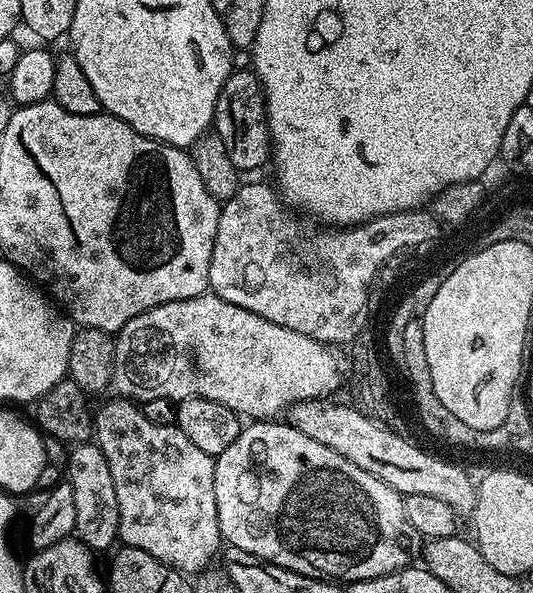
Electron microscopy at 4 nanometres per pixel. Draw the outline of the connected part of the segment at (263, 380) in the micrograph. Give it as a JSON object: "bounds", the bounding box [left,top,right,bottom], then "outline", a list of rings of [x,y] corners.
{"bounds":[111,291,342,419],"outline":[[[208,291],[198,297],[158,305],[129,319],[115,337],[115,373],[111,385],[120,398],[136,403],[162,397],[176,403],[190,397],[204,397],[229,407],[243,419],[248,412],[266,417],[291,401],[334,389],[342,368],[335,353],[324,342],[301,335],[301,331],[269,323],[269,319],[261,319],[261,315],[253,315],[253,311],[245,311],[245,307],[237,307]]]}

